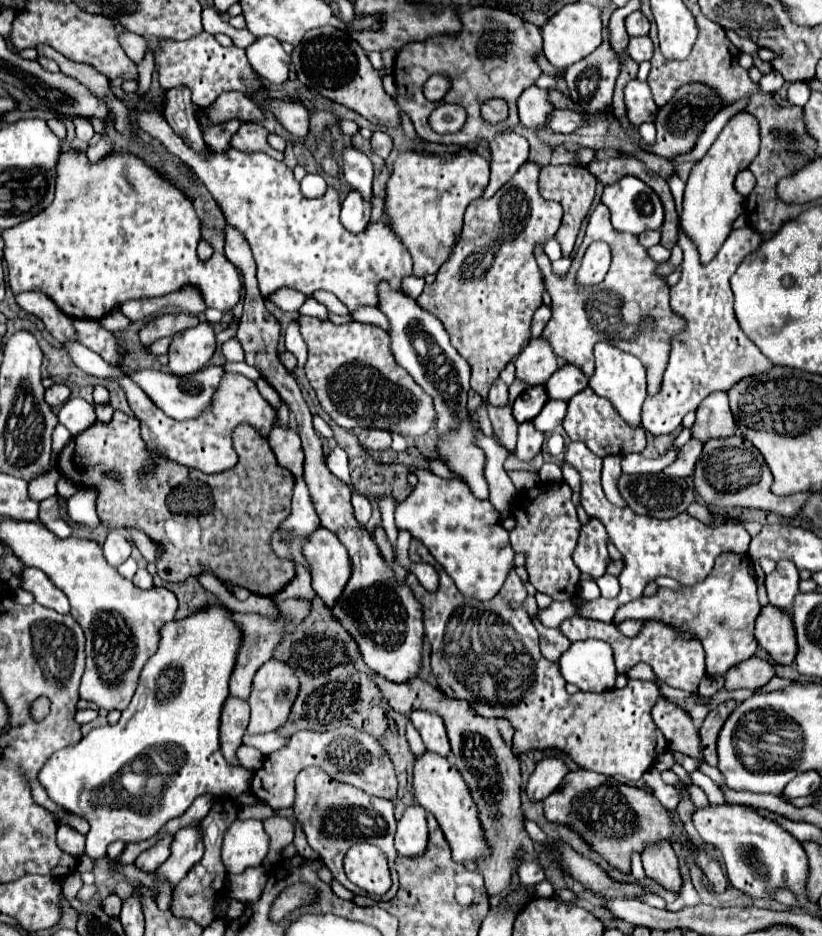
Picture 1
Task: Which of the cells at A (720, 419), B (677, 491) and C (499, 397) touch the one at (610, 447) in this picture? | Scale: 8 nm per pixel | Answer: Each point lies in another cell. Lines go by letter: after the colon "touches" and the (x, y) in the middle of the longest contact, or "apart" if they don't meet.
A: apart
B: apart
C: apart

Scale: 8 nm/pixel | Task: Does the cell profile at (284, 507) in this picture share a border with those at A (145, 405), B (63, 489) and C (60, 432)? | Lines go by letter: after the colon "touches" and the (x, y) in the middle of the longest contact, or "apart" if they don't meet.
A: touches (195, 467)
B: touches (71, 481)
C: touches (65, 444)

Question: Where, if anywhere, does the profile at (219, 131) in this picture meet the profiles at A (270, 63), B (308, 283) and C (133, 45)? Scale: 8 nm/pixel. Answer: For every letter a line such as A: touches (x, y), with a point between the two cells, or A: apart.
A: apart
B: touches (220, 152)
C: apart

